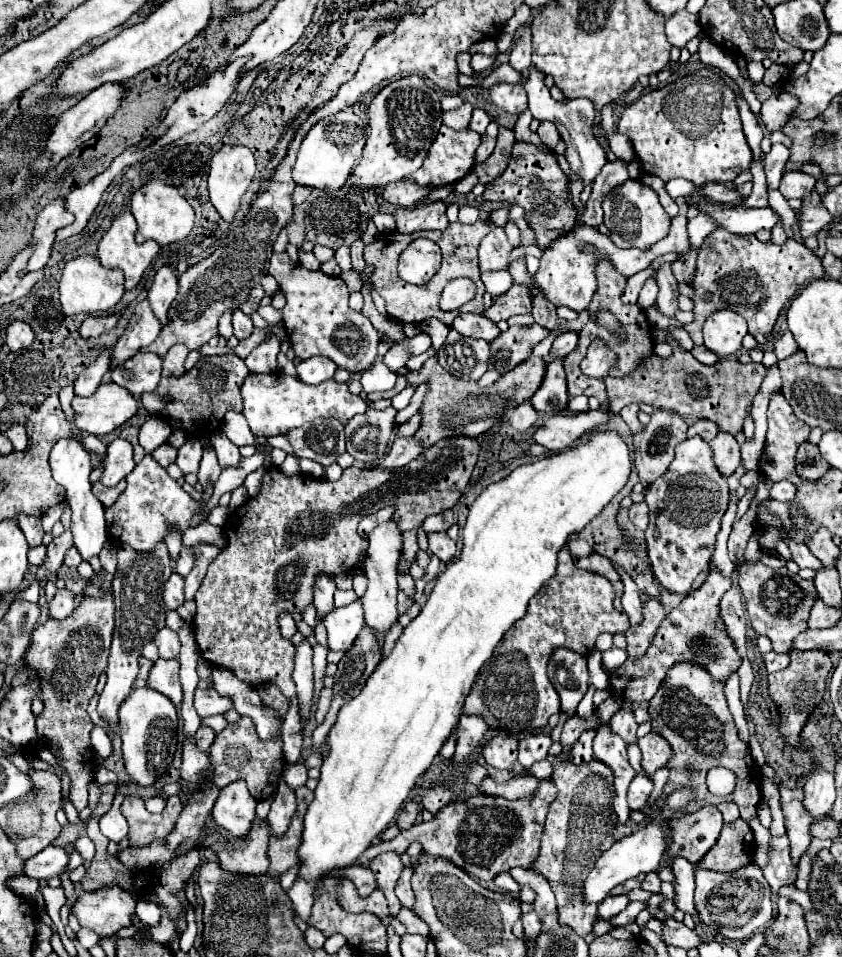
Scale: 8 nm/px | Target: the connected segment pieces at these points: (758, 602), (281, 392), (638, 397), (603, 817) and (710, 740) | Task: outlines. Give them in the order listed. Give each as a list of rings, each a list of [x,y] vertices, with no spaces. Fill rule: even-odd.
[[[757,562],[739,566],[739,588],[743,592],[743,602],[753,630],[761,636],[767,636],[775,652],[789,652],[795,636],[807,628],[809,610],[813,600],[817,600],[813,580],[803,580],[799,574],[789,572],[787,566],[775,570],[763,562]]]
[[[283,372],[271,374],[249,374],[241,386],[243,396],[243,416],[247,418],[251,430],[259,436],[275,436],[303,426],[313,418],[337,418],[347,424],[353,416],[367,410],[367,402],[361,396],[349,392],[347,384],[335,380],[325,380],[317,386],[305,384],[299,378],[291,378]]]
[[[666,330],[666,335],[666,342],[673,348],[669,358],[651,354],[627,376],[612,378],[607,374],[607,378],[602,378],[610,401],[610,411],[619,414],[631,402],[645,402],[653,408],[671,408],[679,412],[689,426],[697,420],[711,420],[721,432],[729,432],[733,436],[741,432],[745,418],[751,414],[753,398],[761,388],[767,368],[753,362],[741,364],[735,358],[723,358],[713,366],[705,366],[675,341],[669,330]]]
[[[591,760],[581,766],[571,762],[557,764],[553,782],[557,786],[557,798],[553,800],[545,820],[541,852],[529,870],[549,880],[549,886],[557,898],[561,922],[571,926],[577,934],[587,936],[597,922],[599,904],[585,904],[585,900],[581,900],[581,880],[585,880],[589,868],[593,868],[597,856],[615,844],[613,828],[617,824],[617,814],[613,814],[613,770],[601,760]]]
[[[673,664],[665,680],[661,682],[661,688],[649,700],[649,716],[653,732],[661,734],[675,752],[667,762],[671,774],[661,798],[669,796],[669,792],[681,786],[693,786],[697,790],[697,796],[689,806],[689,812],[697,810],[697,804],[721,804],[725,800],[731,800],[739,806],[741,818],[745,822],[757,818],[757,804],[761,802],[761,768],[753,764],[749,746],[737,736],[733,714],[729,712],[725,698],[725,682],[713,680],[713,676],[709,676],[709,672],[701,668],[701,664]],[[713,766],[723,766],[735,772],[737,786],[733,794],[715,796],[707,790],[705,774]]]

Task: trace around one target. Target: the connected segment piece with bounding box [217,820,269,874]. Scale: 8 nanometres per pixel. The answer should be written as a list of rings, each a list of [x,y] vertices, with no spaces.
[[[255,820],[251,832],[245,836],[249,844],[243,850],[219,850],[219,864],[233,874],[265,874],[267,860],[267,842],[269,842],[269,824]]]

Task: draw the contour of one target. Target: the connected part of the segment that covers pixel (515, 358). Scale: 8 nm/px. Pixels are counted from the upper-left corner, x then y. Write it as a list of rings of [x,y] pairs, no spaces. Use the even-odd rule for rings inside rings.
[[[539,324],[509,326],[507,332],[501,332],[501,336],[491,342],[491,354],[503,354],[503,358],[495,356],[489,360],[491,368],[495,368],[499,374],[513,370],[513,366],[527,360],[533,348],[547,336],[549,336],[549,330],[545,330]]]

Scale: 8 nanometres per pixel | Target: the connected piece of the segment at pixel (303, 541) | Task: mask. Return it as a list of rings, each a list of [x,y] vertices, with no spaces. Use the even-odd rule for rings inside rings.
[[[453,436],[453,440],[439,440],[431,448],[427,448],[421,458],[421,468],[347,468],[337,482],[329,480],[309,480],[305,474],[285,476],[279,468],[269,468],[263,476],[263,486],[257,498],[247,500],[241,508],[231,512],[225,522],[227,548],[211,562],[205,580],[201,582],[195,602],[197,614],[193,618],[195,640],[201,650],[201,656],[213,664],[229,668],[239,680],[257,686],[263,682],[273,682],[281,688],[281,692],[289,700],[291,718],[285,718],[281,724],[283,738],[283,756],[289,764],[299,760],[299,752],[303,746],[301,736],[301,718],[299,718],[299,702],[295,694],[295,684],[291,680],[291,670],[295,657],[295,646],[291,640],[281,636],[279,630],[279,614],[281,612],[303,612],[309,604],[313,604],[313,586],[315,578],[321,574],[337,576],[337,574],[355,574],[357,564],[367,552],[367,538],[361,538],[357,532],[357,524],[369,516],[379,512],[385,506],[393,506],[393,520],[397,520],[397,528],[409,530],[413,526],[421,526],[425,516],[439,514],[453,504],[463,494],[473,466],[477,462],[477,438],[469,436]]]

